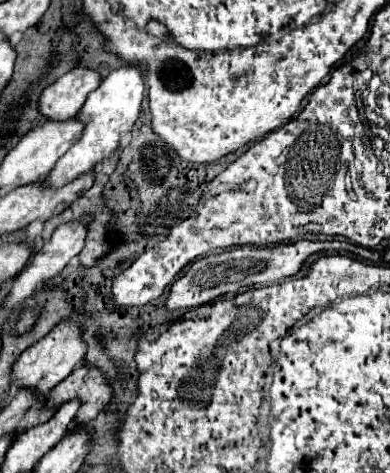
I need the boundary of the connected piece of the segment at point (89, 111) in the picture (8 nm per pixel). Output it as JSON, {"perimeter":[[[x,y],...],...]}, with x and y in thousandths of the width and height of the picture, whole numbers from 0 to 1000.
{"perimeter":[[[331,135],[331,140],[310,140],[310,144],[290,148],[259,173],[259,182],[228,199],[218,224],[197,241],[218,258],[218,275],[213,275],[208,296],[172,317],[172,326],[141,347],[131,368],[115,376],[115,385],[131,389],[136,397],[151,397],[151,393],[182,385],[187,376],[228,364],[269,334],[279,334],[300,317],[315,279],[331,279],[336,266],[346,262],[346,254],[356,245],[362,216],[367,216],[367,195],[372,195],[367,152],[356,148],[351,135]]]}

